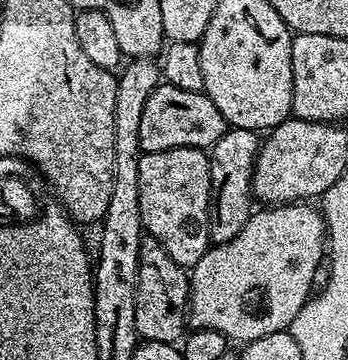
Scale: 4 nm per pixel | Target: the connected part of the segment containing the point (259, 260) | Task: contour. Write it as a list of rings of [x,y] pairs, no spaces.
[[[270,204],[258,208],[262,210],[255,209],[244,228],[240,228],[240,236],[230,242],[211,245],[189,271],[189,325],[200,330],[215,330],[228,340],[234,341],[235,338],[238,344],[260,340],[260,336],[268,336],[272,332],[289,331],[292,320],[296,320],[296,312],[310,301],[318,265],[324,262],[324,243],[328,238],[326,223],[321,213],[310,206],[313,205]]]

